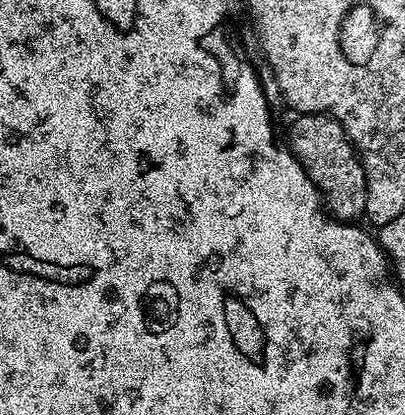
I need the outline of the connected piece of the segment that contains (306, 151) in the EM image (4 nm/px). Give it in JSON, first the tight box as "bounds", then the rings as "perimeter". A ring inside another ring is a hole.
{"bounds":[288,114,366,223],"perimeter":[[[297,114],[288,131],[293,157],[302,165],[312,184],[320,190],[327,214],[341,223],[356,223],[365,218],[366,177],[356,148],[344,132],[344,124],[330,115]]]}

